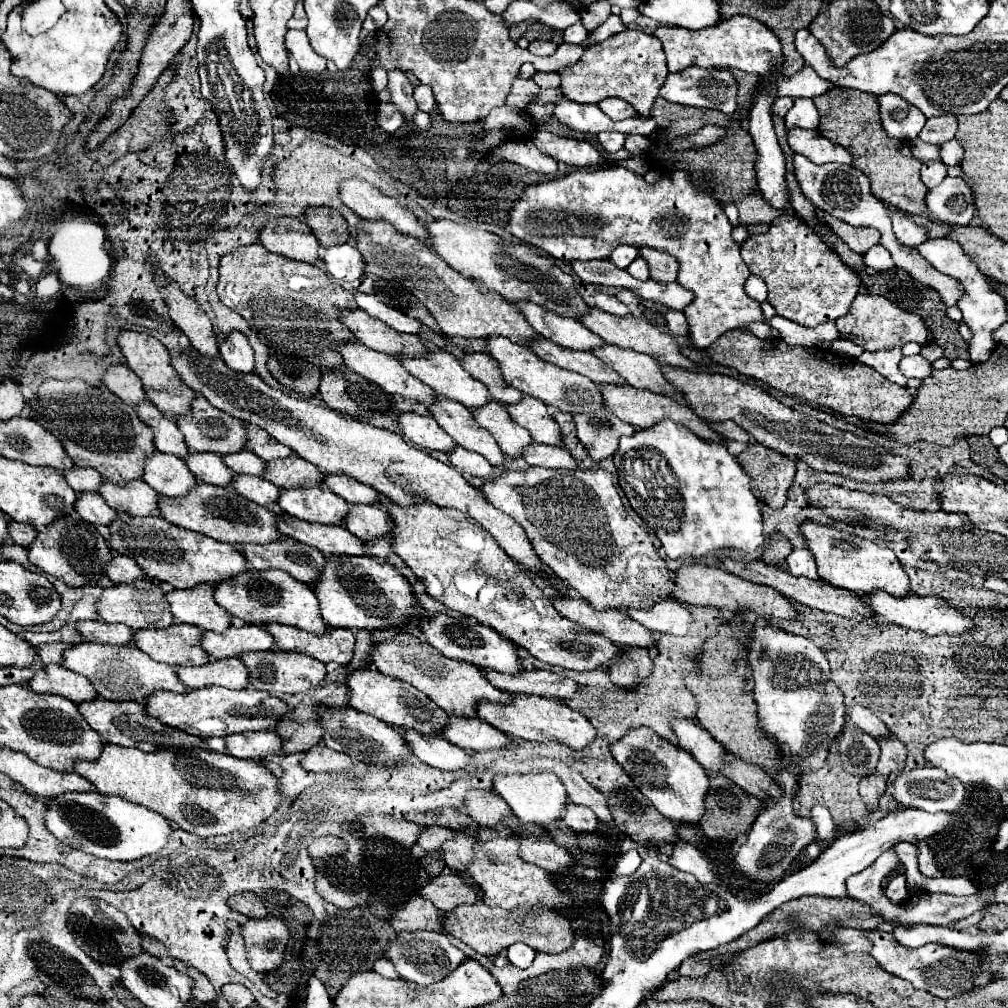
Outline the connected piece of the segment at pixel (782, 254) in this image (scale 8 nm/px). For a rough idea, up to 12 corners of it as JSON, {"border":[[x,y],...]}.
{"border":[[797,215],[741,257],[777,315],[805,327],[849,311],[861,279]]}

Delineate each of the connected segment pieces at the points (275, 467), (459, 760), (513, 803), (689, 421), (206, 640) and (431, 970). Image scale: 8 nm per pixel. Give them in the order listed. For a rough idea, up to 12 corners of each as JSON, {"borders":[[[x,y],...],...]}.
{"borders":[[[301,457],[267,463],[281,489],[321,487],[325,473]],[[405,731],[421,761],[441,771],[469,769],[473,757],[441,737]],[[555,773],[495,775],[523,823],[561,821],[569,797]],[[601,385],[605,407],[637,431],[661,419],[685,425],[701,439],[723,443],[677,399]],[[257,625],[203,633],[211,659],[273,651],[273,635]],[[401,933],[387,959],[403,979],[431,985],[465,953],[449,935]]]}

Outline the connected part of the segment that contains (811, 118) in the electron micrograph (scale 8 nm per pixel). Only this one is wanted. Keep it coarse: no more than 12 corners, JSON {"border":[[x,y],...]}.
{"border":[[795,99],[785,115],[787,129],[817,129],[813,99]]}

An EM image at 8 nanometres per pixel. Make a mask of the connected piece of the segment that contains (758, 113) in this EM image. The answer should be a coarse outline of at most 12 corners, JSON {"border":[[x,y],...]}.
{"border":[[767,93],[749,113],[763,199],[787,211],[785,157]]}

